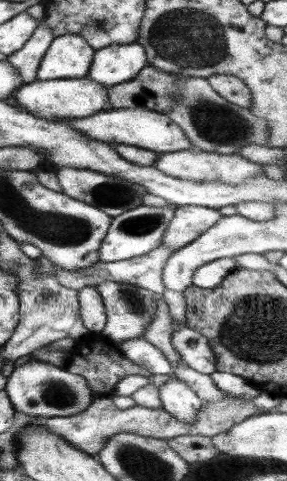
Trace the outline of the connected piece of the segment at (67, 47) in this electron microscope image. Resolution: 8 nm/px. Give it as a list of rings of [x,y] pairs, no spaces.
[[[79,34],[55,37],[39,65],[37,78],[44,81],[86,77],[95,51]]]

